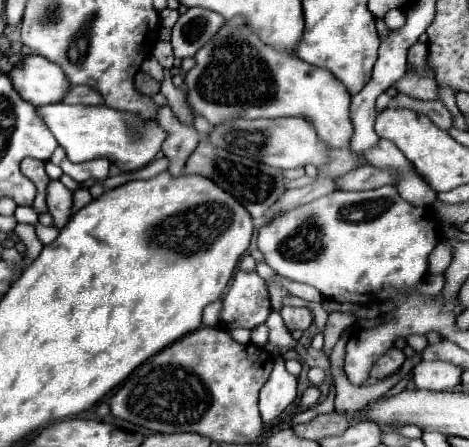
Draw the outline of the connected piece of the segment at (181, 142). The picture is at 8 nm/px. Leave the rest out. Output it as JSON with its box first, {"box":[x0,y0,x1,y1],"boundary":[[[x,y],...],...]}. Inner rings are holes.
{"box":[158,106,198,176],"boundary":[[[160,106],[158,108],[158,122],[168,132],[168,138],[162,144],[162,152],[170,160],[168,172],[172,176],[180,176],[182,170],[184,170],[184,164],[186,164],[186,158],[198,146],[198,132],[196,132],[194,126],[182,124],[174,116],[170,106]]]}

